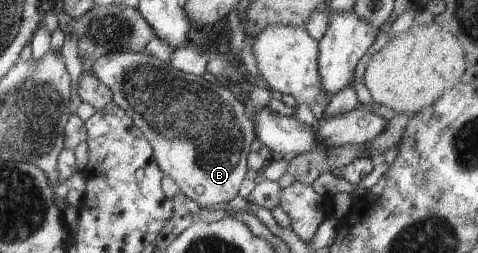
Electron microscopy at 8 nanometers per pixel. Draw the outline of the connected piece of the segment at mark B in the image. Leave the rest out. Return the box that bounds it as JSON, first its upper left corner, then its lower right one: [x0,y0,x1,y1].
[92,51,256,206]

